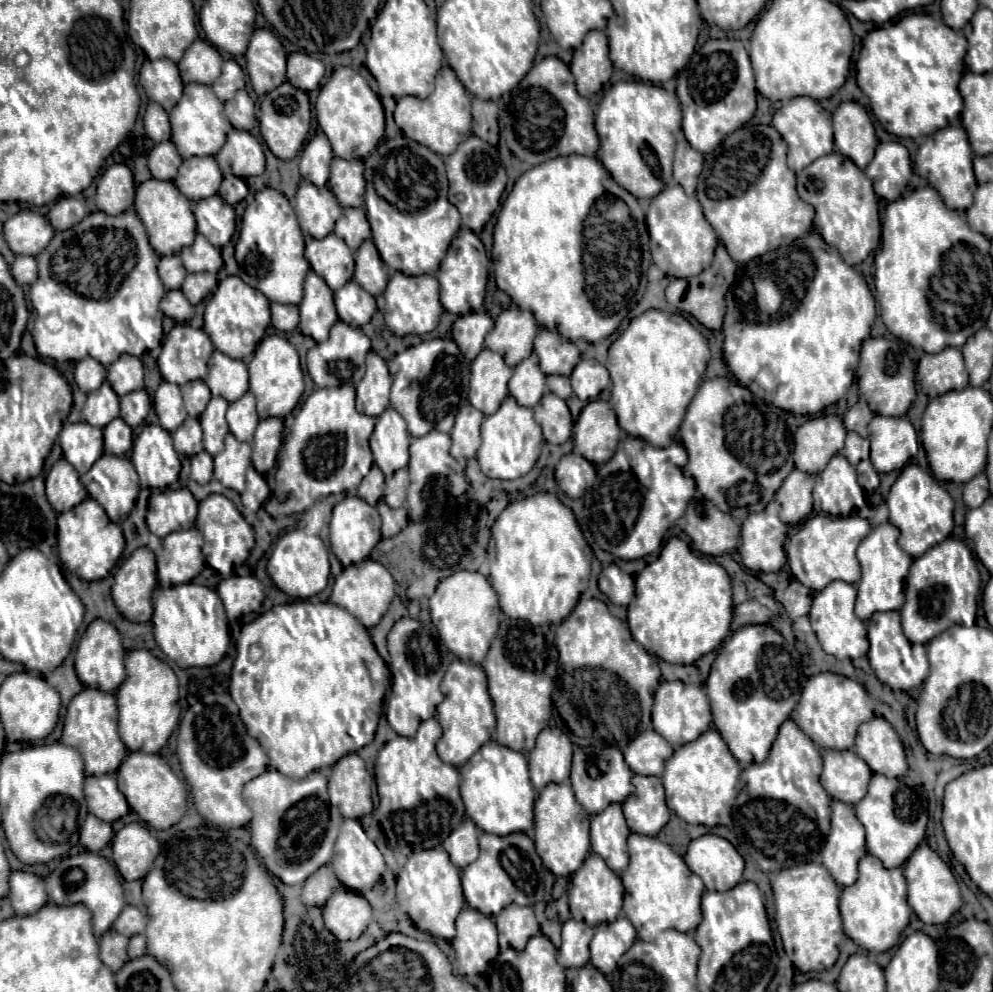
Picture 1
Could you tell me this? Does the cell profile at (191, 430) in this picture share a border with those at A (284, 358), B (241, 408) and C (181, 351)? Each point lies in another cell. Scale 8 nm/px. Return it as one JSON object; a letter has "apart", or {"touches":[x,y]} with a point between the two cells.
{"A":"apart","B":"apart","C":"apart"}

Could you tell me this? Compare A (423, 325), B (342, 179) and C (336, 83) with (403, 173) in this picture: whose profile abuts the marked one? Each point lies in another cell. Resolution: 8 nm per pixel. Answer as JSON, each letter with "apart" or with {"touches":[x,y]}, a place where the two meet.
{"A":{"touches":[409,274]},"B":{"touches":[363,178]},"C":{"touches":[373,150]}}

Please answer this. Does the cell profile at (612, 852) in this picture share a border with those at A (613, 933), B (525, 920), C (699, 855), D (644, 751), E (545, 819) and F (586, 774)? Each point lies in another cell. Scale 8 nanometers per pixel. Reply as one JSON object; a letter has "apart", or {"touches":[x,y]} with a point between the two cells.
{"A":"apart","B":"apart","C":"apart","D":"apart","E":{"touches":[589,834]},"F":{"touches":[606,807]}}

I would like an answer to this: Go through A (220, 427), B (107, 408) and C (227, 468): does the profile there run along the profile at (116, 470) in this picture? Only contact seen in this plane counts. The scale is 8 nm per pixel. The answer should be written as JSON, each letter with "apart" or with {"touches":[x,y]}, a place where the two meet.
{"A":"apart","B":"apart","C":"apart"}

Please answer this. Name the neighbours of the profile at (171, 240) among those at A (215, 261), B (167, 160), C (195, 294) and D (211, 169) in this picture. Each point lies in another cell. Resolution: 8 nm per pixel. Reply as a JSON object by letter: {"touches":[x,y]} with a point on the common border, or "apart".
{"A":{"touches":[189,244]},"B":{"touches":[162,179]},"C":"apart","D":{"touches":[182,193]}}

